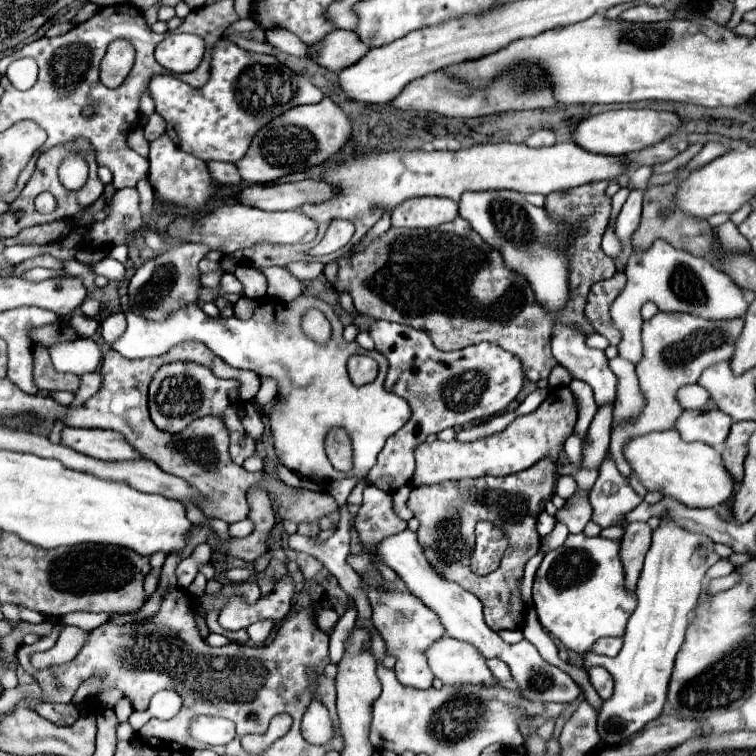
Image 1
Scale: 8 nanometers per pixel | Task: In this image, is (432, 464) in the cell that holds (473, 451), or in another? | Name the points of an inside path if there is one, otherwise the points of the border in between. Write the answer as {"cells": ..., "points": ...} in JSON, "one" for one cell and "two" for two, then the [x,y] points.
{"cells":"one","points":[[452,459]]}

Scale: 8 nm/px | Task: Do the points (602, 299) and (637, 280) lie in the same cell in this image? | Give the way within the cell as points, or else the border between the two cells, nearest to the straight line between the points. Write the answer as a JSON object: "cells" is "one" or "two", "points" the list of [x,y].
{"cells":"two","points":[[618,347],[622,340],[622,334],[612,322],[610,308],[614,300],[625,288],[627,276],[624,271]]}

